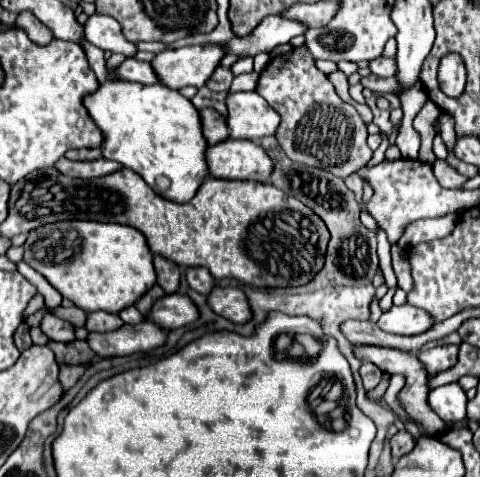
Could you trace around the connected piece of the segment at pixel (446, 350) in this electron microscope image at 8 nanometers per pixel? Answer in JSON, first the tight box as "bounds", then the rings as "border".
{"bounds":[419,346,459,378],"border":[[[441,346],[441,348],[421,352],[419,362],[425,366],[427,378],[431,378],[443,370],[449,370],[457,362],[457,352],[459,352],[459,346]]]}

